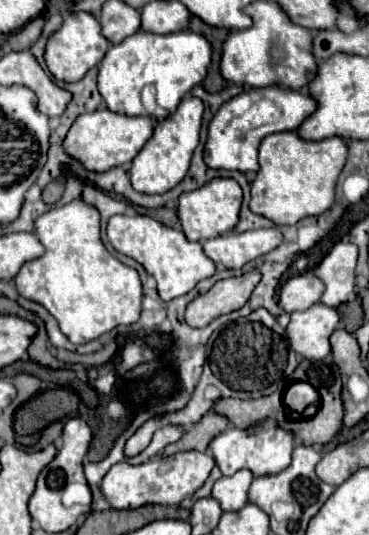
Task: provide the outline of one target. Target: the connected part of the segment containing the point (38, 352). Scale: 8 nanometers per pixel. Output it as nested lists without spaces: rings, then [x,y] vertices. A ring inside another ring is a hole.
[[[40,323],[40,329],[38,329],[38,335],[32,339],[32,345],[28,347],[28,353],[34,361],[38,361],[40,365],[46,365],[46,367],[52,367],[52,369],[68,369],[72,367],[70,363],[64,363],[60,359],[56,359],[50,349],[48,349],[48,335],[46,335],[46,327],[44,323]]]

